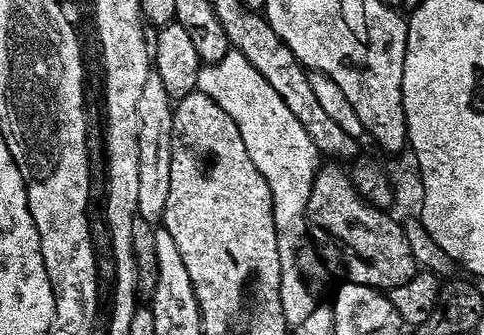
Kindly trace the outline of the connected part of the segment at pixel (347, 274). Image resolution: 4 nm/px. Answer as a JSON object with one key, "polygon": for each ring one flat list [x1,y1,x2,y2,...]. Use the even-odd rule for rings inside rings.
{"polygon":[[320,163,313,178,313,190,309,190,307,230,323,267,332,277,340,276,338,279,348,284,390,290,415,276,417,265,413,250,403,233,402,223,395,221,391,214,363,199,353,186,350,171,342,163]]}

